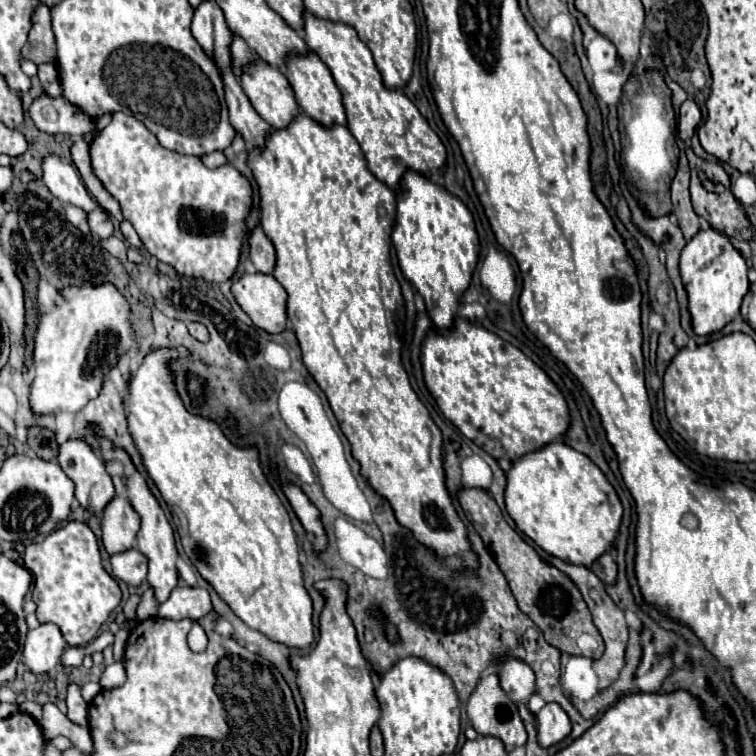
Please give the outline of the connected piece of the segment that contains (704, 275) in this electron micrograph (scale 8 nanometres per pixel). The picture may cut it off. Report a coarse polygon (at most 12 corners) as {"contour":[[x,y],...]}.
{"contour":[[714,227],[680,255],[696,335],[740,311],[746,261]]}

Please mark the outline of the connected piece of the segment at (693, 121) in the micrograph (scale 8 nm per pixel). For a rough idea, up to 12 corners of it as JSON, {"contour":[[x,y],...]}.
{"contour":[[694,99],[680,107],[678,135],[690,139],[702,121],[700,107]]}

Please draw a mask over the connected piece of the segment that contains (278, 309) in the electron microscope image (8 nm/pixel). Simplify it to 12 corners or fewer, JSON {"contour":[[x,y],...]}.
{"contour":[[246,273],[232,295],[256,327],[288,329],[288,295],[272,275]]}

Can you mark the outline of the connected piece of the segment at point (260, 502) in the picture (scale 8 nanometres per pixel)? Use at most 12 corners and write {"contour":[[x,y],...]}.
{"contour":[[148,353],[128,429],[184,553],[250,629],[314,641],[258,451],[186,411]]}

